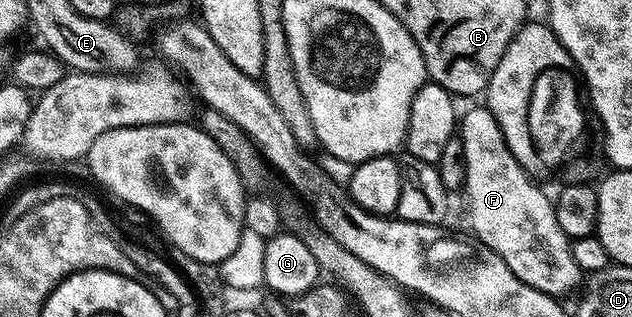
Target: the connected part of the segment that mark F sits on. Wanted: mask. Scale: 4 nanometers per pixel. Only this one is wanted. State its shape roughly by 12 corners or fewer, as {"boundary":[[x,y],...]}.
{"boundary":[[485,107],[462,114],[467,217],[521,283],[581,274],[552,198]]}

